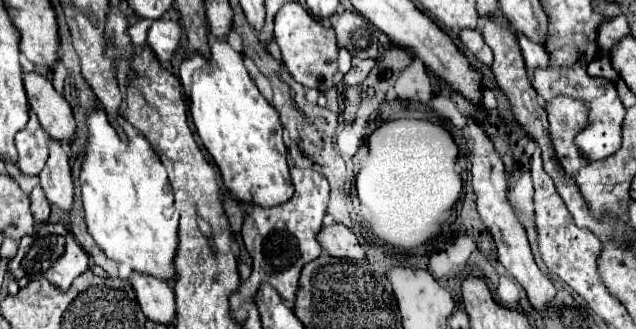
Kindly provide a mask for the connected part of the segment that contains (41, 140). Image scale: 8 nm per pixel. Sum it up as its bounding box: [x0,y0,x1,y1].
[16,110,48,174]

